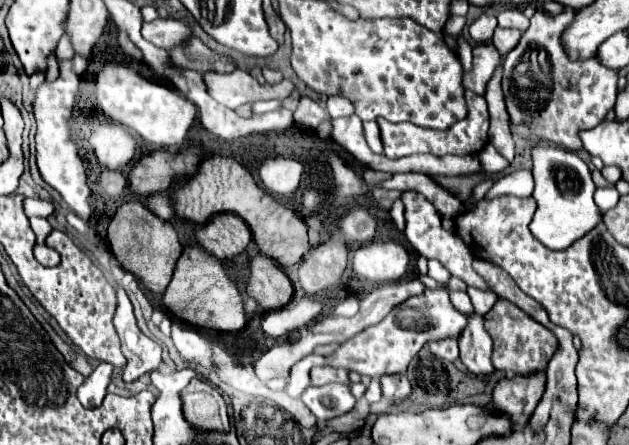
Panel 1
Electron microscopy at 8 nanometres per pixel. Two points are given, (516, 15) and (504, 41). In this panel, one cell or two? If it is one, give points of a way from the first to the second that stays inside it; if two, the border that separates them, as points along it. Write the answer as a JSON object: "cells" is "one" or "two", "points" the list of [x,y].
{"cells":"two","points":[[497,27],[505,29],[516,29],[519,30],[521,33]]}

